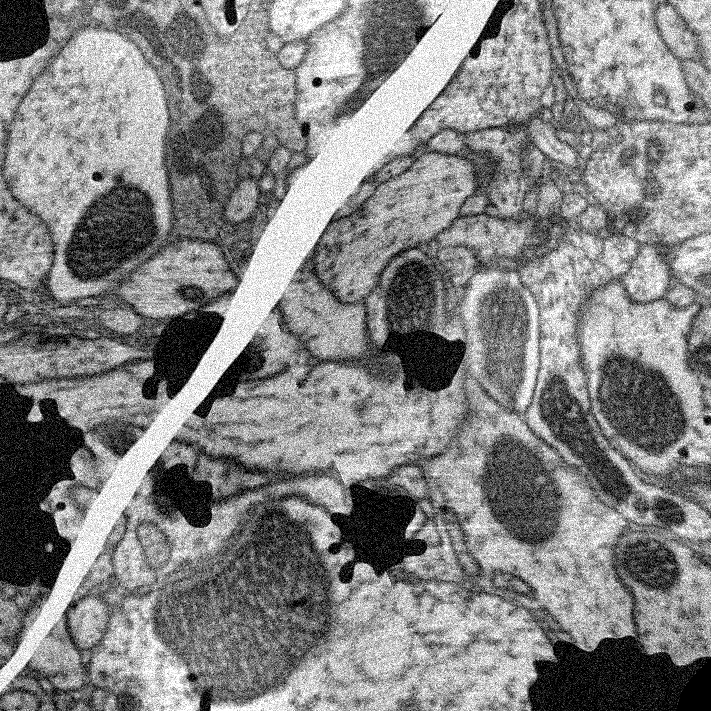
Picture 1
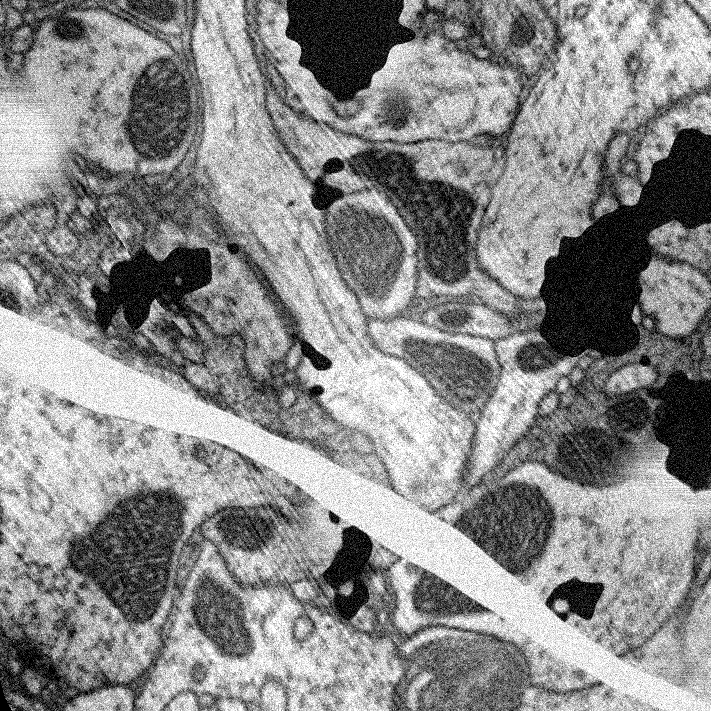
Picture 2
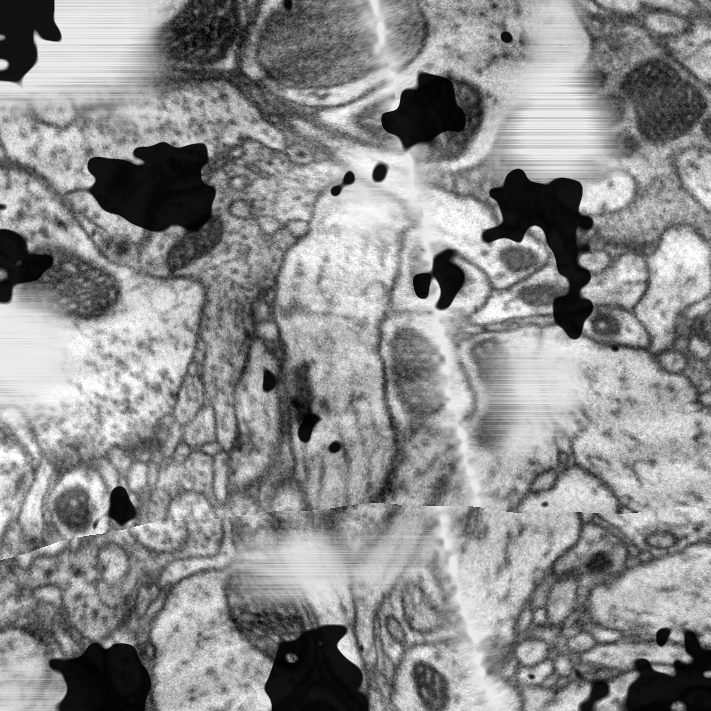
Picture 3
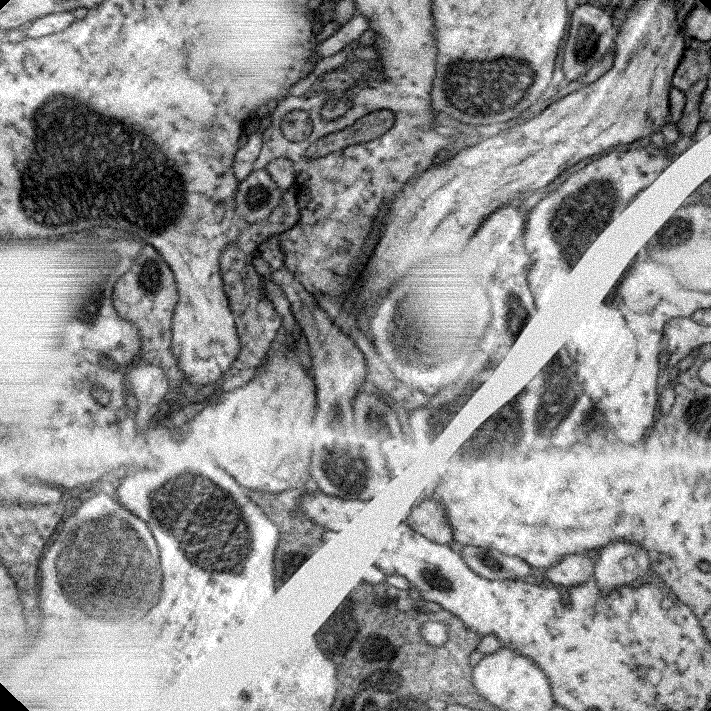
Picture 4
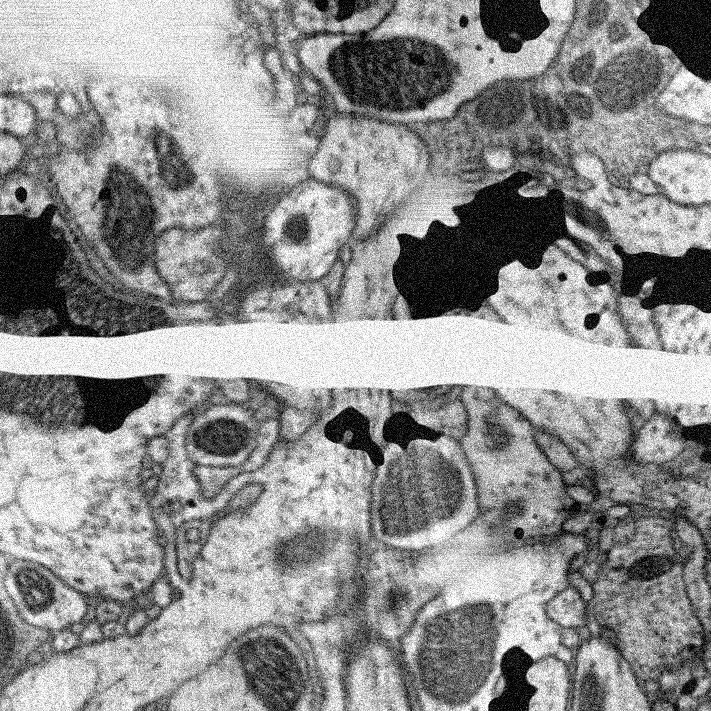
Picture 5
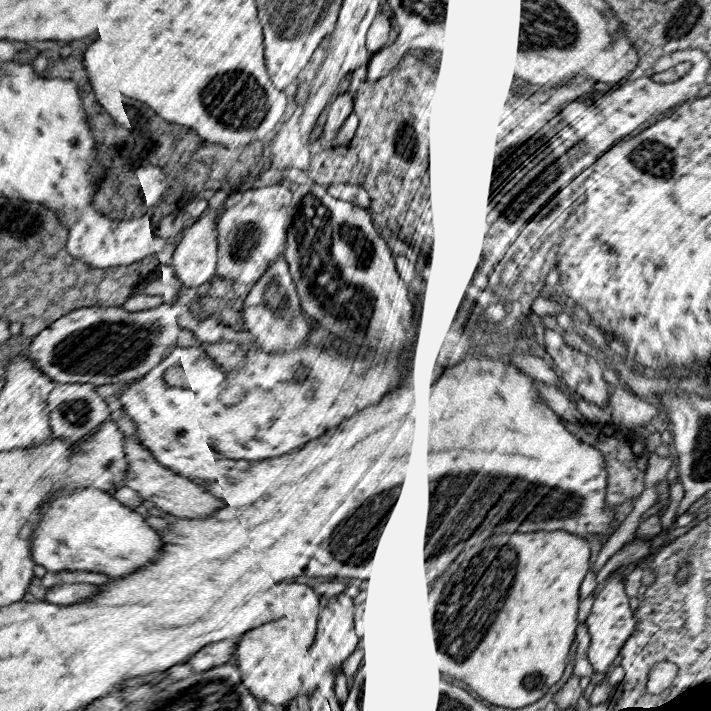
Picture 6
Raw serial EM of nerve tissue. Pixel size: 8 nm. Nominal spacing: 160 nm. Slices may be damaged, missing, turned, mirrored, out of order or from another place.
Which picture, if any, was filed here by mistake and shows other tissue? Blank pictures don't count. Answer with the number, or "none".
none

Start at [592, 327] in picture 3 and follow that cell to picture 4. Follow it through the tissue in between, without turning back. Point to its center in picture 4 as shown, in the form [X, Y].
[486, 561]

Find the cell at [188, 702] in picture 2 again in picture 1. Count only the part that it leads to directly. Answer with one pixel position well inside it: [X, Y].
[52, 652]

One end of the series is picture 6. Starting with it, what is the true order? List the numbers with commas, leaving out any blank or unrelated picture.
6, 3, 2, 4, 5, 1

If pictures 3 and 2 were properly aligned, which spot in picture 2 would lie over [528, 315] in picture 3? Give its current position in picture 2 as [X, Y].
[504, 304]

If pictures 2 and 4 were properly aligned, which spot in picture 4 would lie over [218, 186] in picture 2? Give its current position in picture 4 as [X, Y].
[431, 167]

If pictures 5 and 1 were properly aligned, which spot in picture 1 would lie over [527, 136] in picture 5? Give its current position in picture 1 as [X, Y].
[226, 163]

